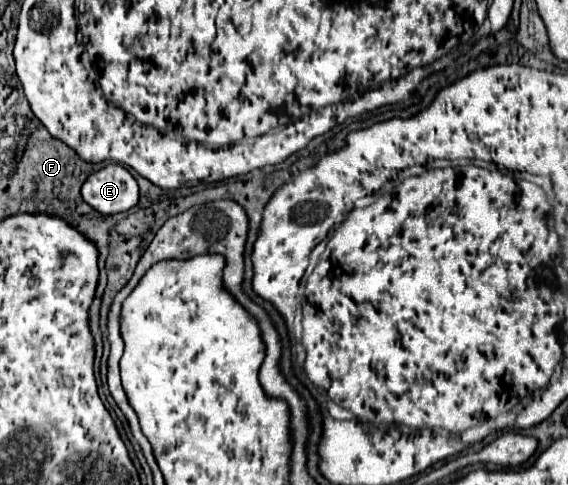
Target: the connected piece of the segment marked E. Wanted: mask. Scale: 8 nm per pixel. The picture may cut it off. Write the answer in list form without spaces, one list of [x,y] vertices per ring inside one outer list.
[[[108,164],[88,176],[82,198],[100,214],[126,212],[138,204],[138,184],[124,166]]]

